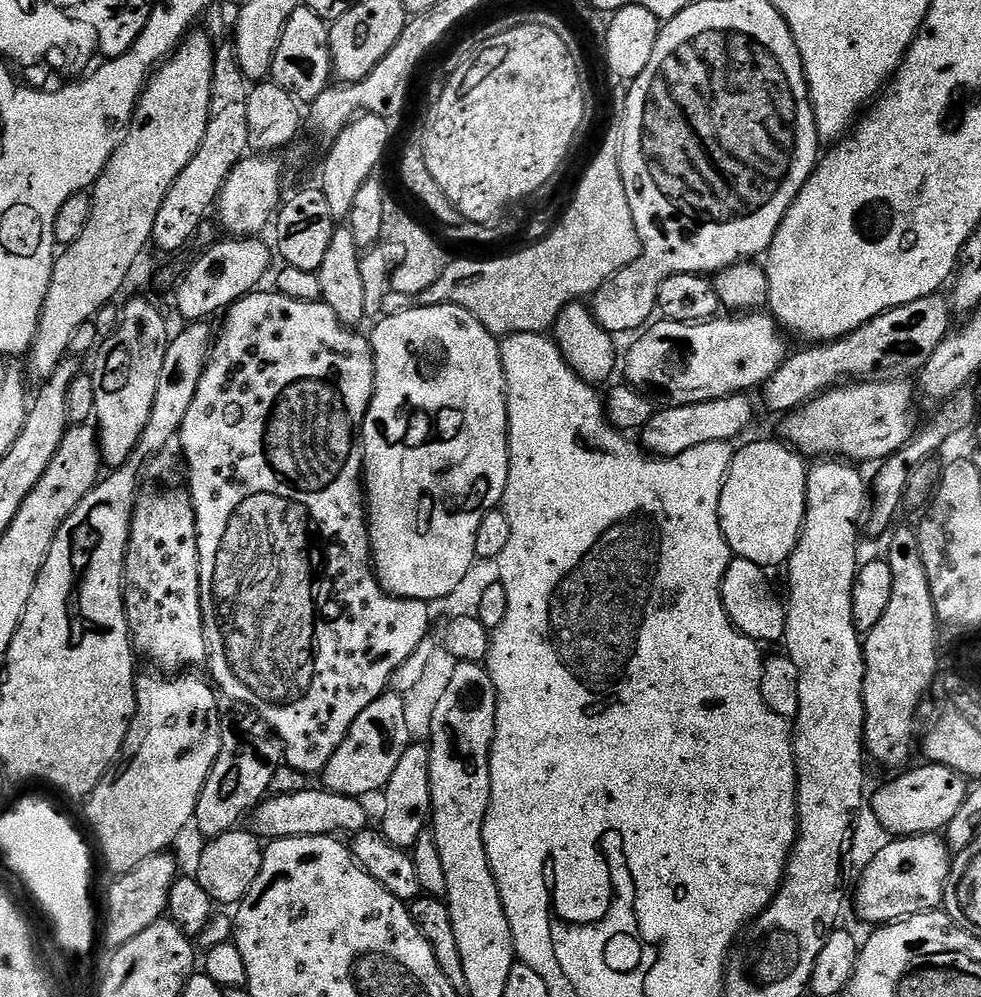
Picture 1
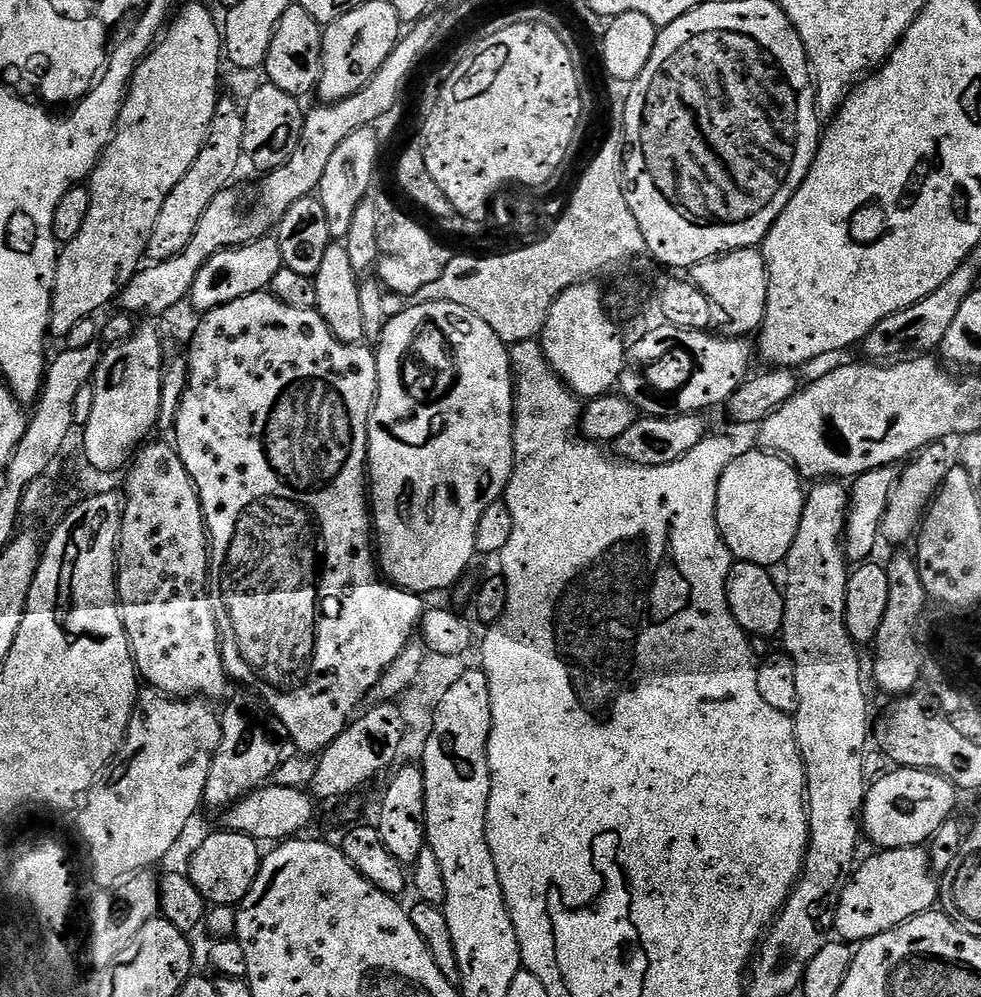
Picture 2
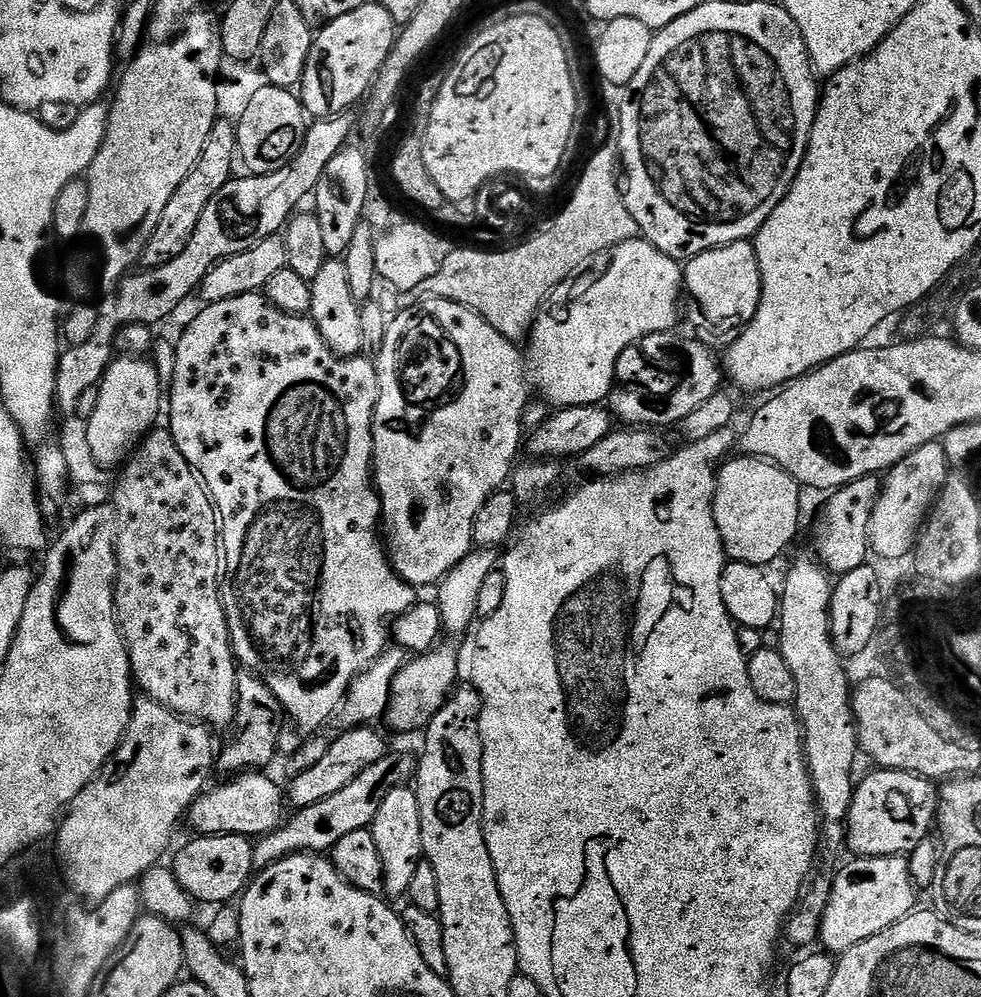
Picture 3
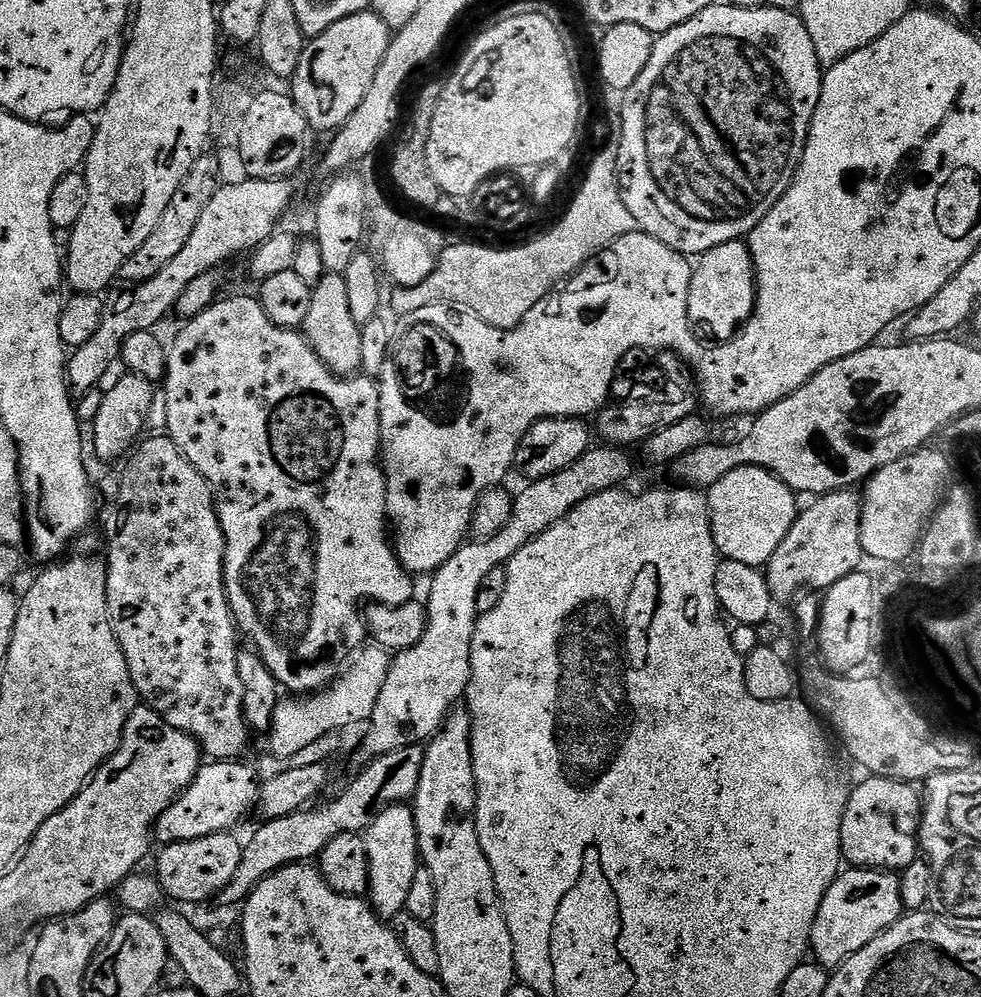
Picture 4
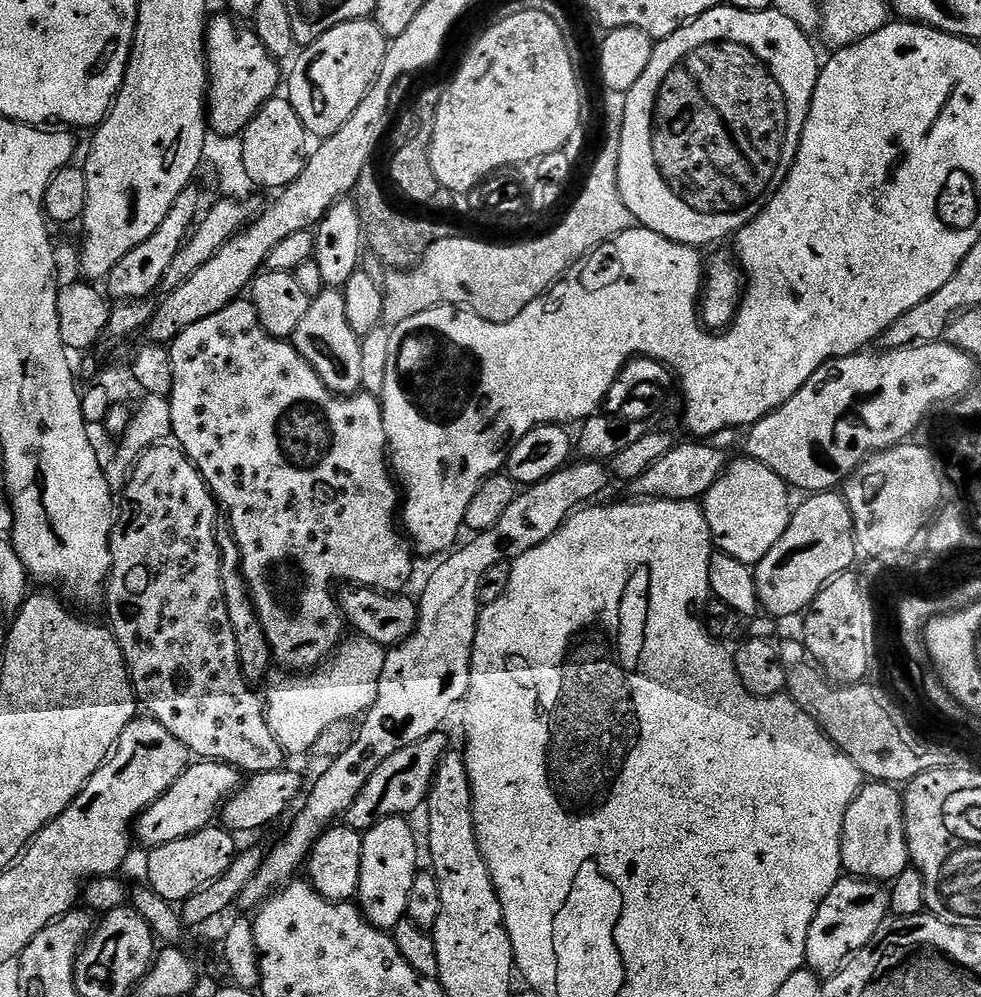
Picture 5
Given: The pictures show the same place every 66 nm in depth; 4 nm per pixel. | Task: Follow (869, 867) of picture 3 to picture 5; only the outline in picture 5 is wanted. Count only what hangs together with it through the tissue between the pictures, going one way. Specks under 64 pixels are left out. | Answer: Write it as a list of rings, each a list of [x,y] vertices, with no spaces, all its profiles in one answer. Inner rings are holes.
[[[841,878],[834,890],[826,894],[826,902],[818,906],[814,922],[810,922],[804,955],[807,967],[817,976],[827,978],[843,968],[846,961],[852,959],[856,953],[861,952],[889,919],[888,893],[889,889],[883,883],[874,880]]]

